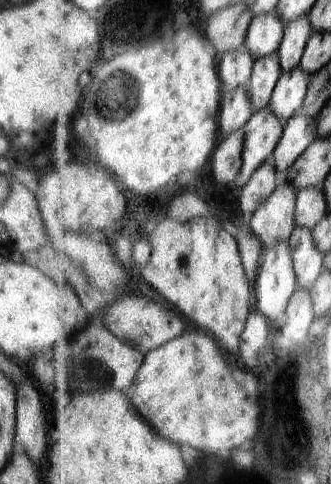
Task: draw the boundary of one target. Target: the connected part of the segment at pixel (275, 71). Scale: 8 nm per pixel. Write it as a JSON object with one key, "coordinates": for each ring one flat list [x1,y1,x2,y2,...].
{"coordinates":[[278,53,257,60,252,81,248,87,255,113,271,106,276,88,284,72]]}

